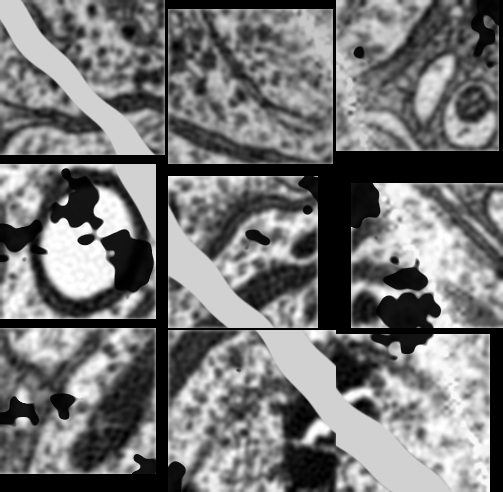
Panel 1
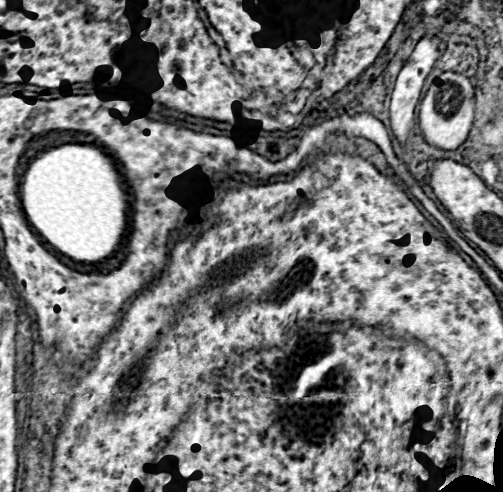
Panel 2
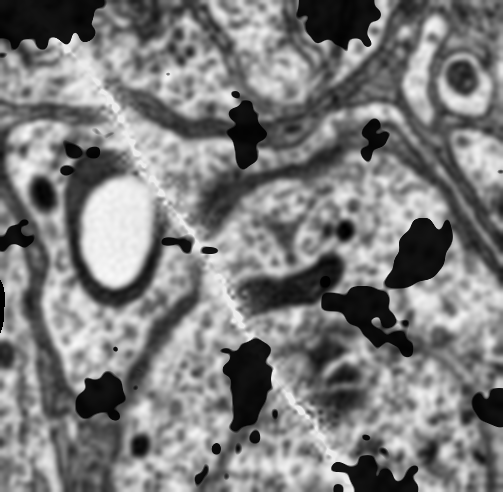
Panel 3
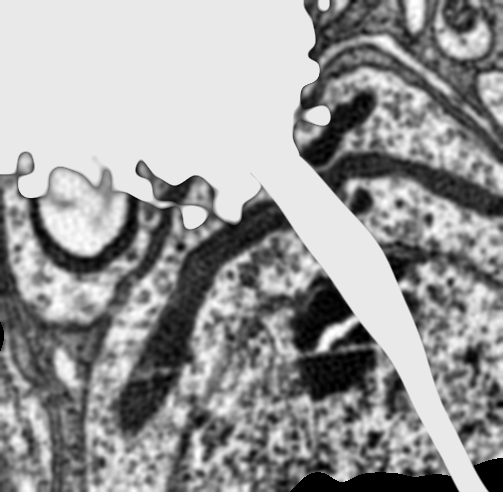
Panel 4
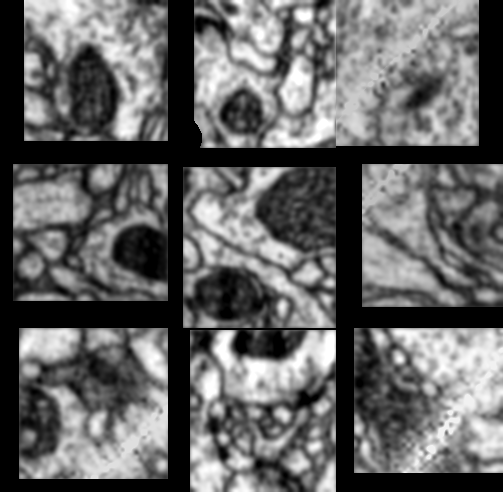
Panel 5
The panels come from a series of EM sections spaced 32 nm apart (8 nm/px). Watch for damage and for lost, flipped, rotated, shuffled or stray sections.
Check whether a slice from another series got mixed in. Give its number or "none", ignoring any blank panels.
5

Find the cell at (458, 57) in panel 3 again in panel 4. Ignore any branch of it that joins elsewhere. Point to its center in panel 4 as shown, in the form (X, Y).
(460, 27)

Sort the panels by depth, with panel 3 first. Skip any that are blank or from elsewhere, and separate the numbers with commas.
3, 2, 1, 4

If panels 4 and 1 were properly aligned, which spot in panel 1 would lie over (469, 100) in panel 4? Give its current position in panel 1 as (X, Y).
(479, 216)

